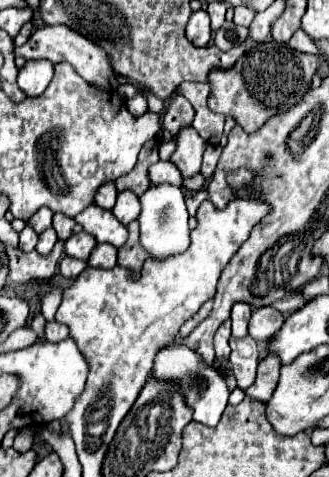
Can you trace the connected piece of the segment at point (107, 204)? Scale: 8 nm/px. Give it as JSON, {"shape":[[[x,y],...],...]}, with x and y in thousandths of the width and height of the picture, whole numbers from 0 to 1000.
{"shape":[[[328,382],[328,386],[310,386],[286,411],[286,428],[298,428],[304,436],[322,436],[334,440],[353,423],[353,386],[347,382]]]}

